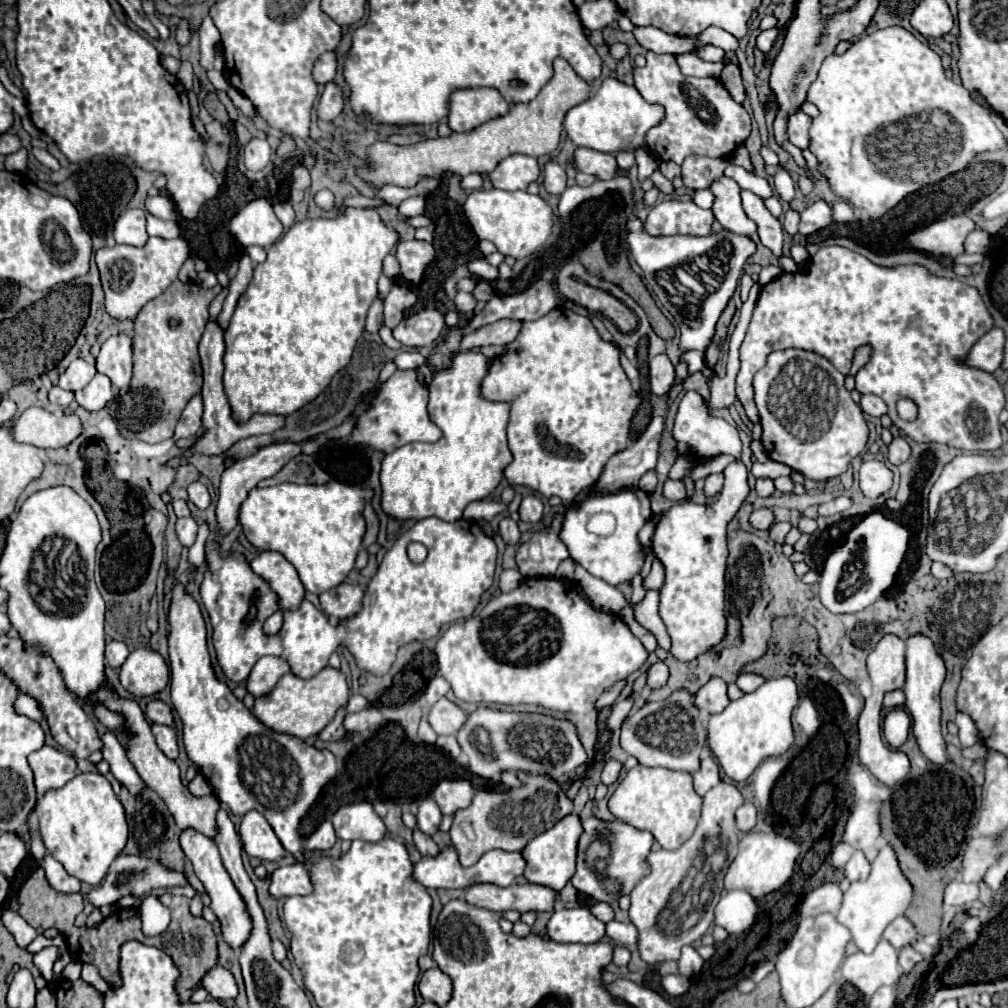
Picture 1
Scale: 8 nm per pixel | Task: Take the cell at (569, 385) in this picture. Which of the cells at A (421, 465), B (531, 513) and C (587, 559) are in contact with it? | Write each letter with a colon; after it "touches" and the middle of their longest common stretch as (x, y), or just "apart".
A: touches (507, 421)
B: touches (538, 495)
C: touches (578, 494)

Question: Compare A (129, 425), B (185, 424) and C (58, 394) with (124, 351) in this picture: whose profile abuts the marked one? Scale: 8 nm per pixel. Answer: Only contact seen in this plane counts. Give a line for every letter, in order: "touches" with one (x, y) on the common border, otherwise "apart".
A: touches (132, 364)
B: apart
C: apart

